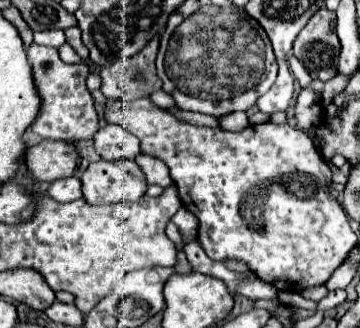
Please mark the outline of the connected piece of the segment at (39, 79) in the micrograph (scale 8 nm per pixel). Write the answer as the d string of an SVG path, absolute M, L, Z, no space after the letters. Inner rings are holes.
M30 45L28 47L28 61L32 63L32 77L36 91L42 99L40 113L30 125L30 129L40 135L42 139L60 139L60 141L82 141L92 139L98 131L98 115L94 109L94 99L86 89L88 65L66 65L58 57L58 49L44 47L44 45Z

